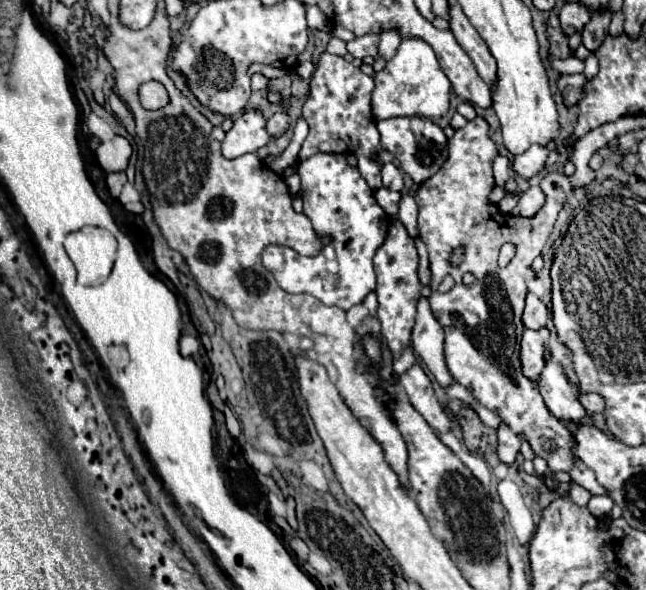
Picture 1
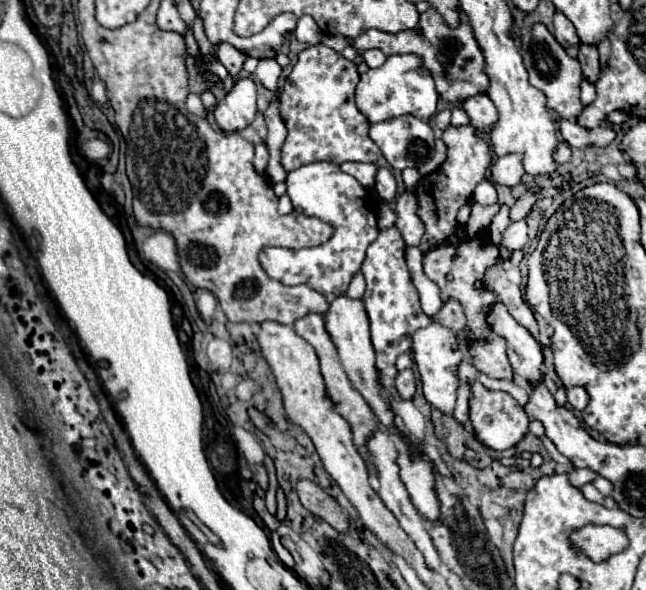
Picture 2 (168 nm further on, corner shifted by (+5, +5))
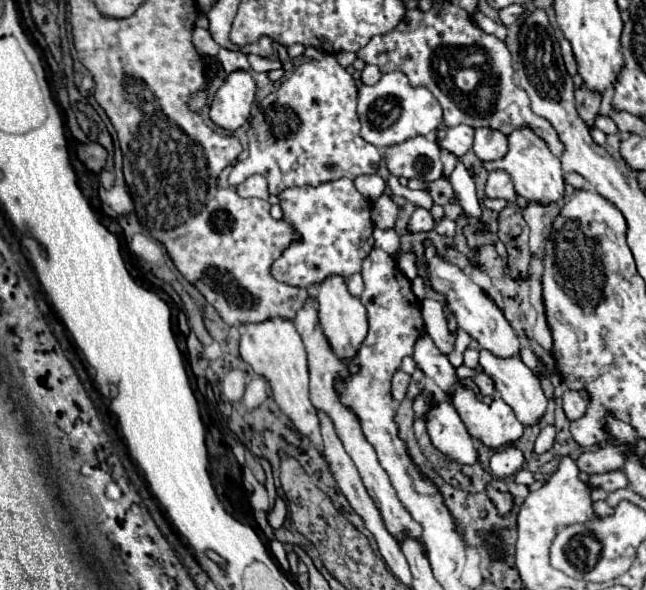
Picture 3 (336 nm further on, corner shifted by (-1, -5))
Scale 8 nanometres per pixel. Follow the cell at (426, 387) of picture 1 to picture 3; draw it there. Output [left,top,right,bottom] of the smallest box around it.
[392,371,410,403]

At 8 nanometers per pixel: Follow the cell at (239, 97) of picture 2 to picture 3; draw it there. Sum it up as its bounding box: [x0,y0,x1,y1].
[210,71,256,131]

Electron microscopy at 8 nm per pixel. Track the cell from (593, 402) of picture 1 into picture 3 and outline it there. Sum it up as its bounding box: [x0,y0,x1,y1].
[562,391,588,421]

